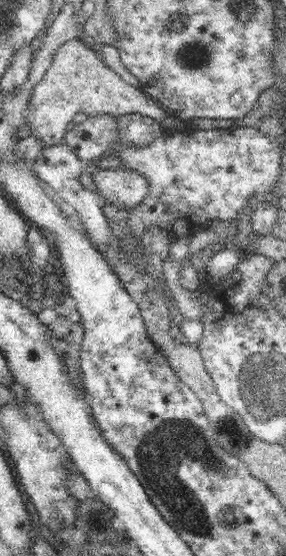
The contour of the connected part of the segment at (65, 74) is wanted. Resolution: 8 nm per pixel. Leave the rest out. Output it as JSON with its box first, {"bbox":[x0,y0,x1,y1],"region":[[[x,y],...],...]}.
{"bbox":[27,39,167,147],"region":[[[77,39],[65,41],[53,57],[51,67],[47,69],[41,83],[35,87],[29,109],[27,121],[35,125],[35,133],[31,137],[39,139],[45,147],[65,143],[67,125],[73,121],[77,113],[87,117],[91,115],[135,115],[135,117],[151,117],[155,121],[167,119],[165,107],[153,99],[149,93],[143,93],[141,87],[133,87],[121,79],[119,73],[105,67],[91,49],[87,49]]]}

